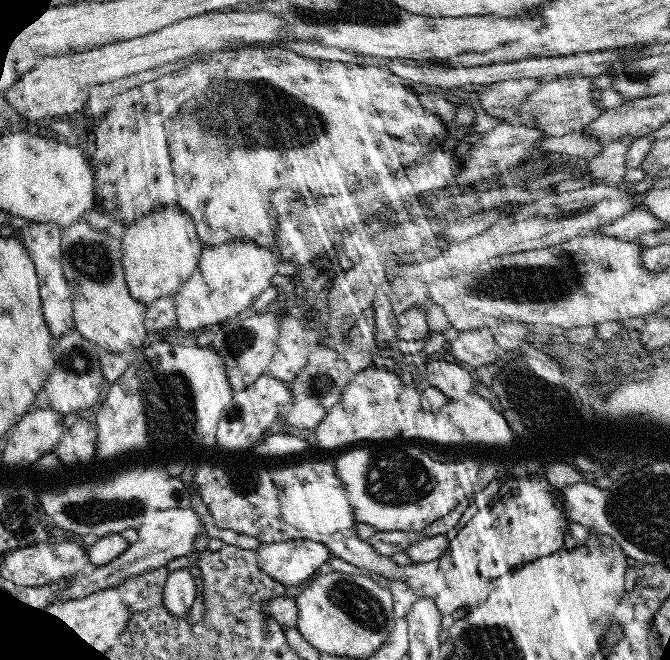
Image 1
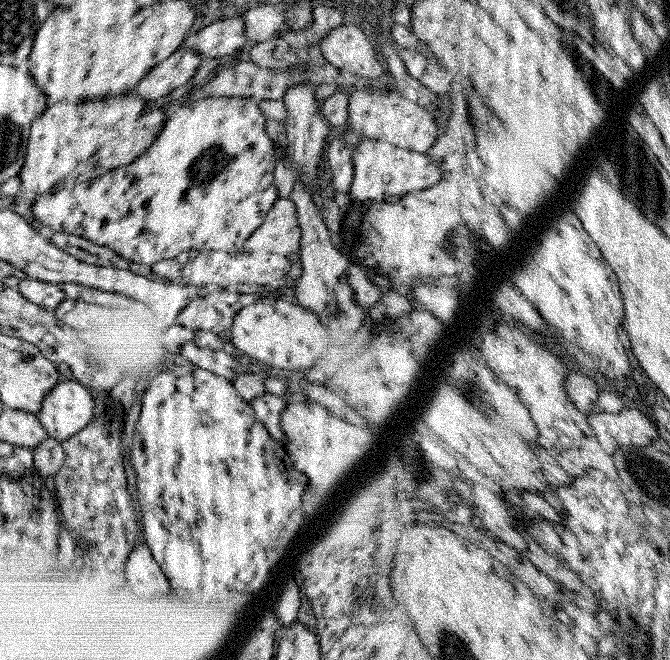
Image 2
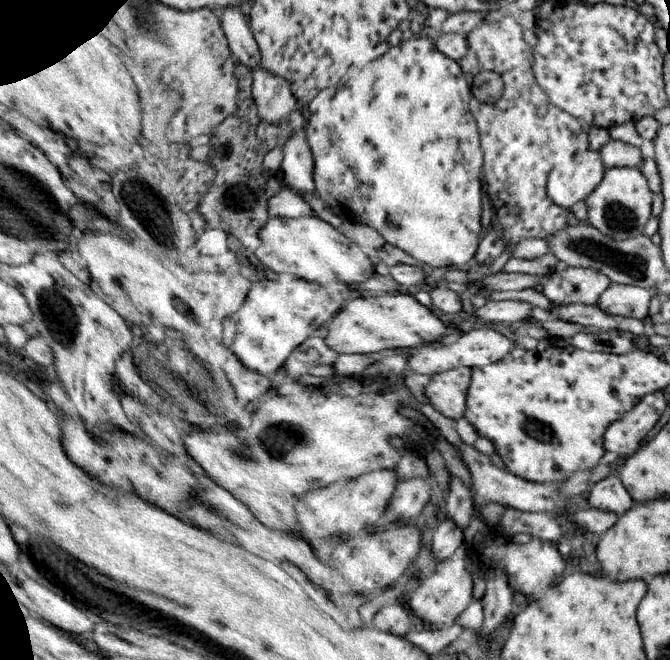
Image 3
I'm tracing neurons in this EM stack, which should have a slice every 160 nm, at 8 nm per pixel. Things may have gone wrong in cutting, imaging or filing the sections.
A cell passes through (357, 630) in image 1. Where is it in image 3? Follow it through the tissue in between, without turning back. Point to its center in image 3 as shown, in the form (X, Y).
(621, 205)

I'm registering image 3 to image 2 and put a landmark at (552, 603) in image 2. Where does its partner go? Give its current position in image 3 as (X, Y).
(25, 118)

